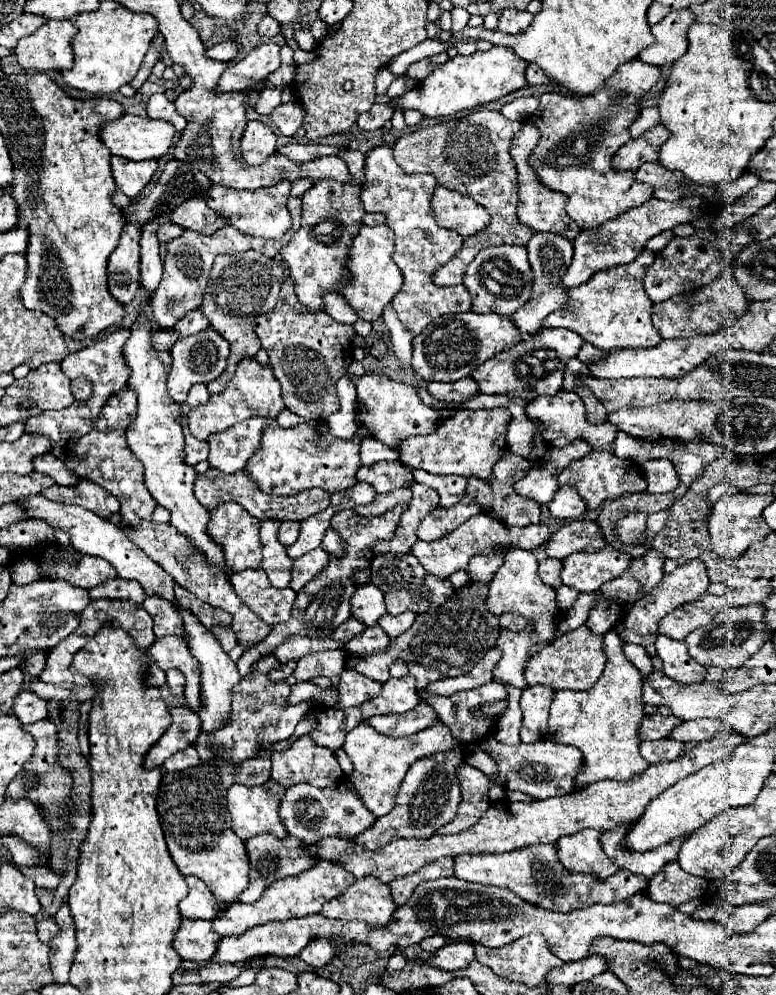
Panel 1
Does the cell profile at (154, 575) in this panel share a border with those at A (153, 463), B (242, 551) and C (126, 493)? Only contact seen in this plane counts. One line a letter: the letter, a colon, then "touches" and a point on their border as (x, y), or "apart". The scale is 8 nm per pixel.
A: apart
B: apart
C: touches (147, 554)

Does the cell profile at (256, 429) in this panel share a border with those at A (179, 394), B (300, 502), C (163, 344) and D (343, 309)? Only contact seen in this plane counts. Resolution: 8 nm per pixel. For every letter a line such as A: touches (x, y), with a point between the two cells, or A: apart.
A: apart
B: touches (226, 472)
C: apart
D: apart

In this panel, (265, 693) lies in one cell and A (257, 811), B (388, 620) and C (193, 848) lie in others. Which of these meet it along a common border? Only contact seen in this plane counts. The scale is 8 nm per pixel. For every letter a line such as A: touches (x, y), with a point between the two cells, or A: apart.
A: apart
B: apart
C: touches (246, 759)

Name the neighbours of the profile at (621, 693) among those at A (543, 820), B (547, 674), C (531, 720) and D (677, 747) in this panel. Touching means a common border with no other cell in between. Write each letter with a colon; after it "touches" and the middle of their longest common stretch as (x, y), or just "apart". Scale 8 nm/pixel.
A: touches (610, 779)
B: touches (597, 678)
C: touches (548, 715)
D: touches (642, 756)

